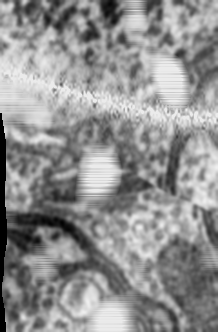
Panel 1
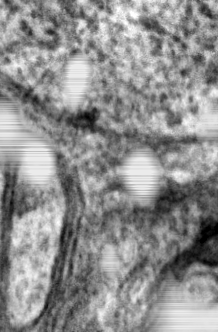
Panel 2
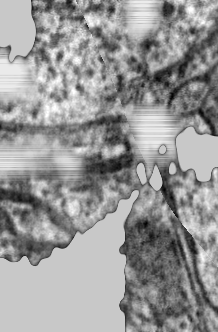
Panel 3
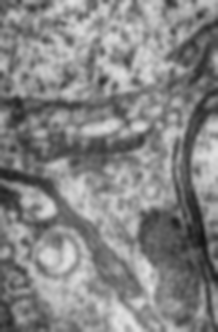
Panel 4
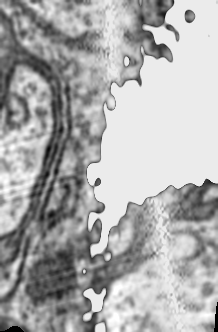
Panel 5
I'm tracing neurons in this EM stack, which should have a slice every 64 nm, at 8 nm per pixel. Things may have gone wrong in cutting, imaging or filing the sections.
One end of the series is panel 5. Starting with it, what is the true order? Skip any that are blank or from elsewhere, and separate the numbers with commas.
5, 2, 4, 1, 3

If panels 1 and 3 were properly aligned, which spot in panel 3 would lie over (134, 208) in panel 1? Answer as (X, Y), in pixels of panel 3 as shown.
(104, 190)

